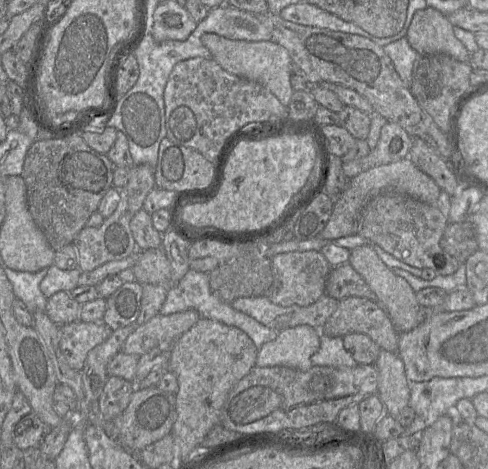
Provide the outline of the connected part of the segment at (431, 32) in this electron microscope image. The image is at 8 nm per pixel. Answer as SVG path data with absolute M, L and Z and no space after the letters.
M427 7L415 12L405 37L421 56L446 54L460 62L470 62L472 54L456 38L453 28L447 16Z

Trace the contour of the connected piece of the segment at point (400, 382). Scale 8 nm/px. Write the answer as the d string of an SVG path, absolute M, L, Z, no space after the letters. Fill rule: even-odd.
M381 349L375 365L378 371L377 394L385 407L385 413L397 416L409 405L410 389L404 363L397 353Z

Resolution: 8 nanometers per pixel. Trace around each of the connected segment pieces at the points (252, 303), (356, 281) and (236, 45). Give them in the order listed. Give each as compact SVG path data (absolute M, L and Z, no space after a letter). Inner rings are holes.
M265 296L238 298L231 306L267 327L278 316L293 312L299 307L298 305L283 307L272 303Z
M348 262L332 267L326 280L325 293L338 301L347 297L377 301L367 283Z
M214 33L203 34L203 45L225 71L236 76L258 82L265 86L280 103L288 106L294 90L290 84L290 69L293 63L288 51L273 41L249 42L230 40Z

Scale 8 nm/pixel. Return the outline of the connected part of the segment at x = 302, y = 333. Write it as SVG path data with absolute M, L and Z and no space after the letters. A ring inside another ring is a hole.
M298 325L279 331L273 341L258 350L256 366L285 366L301 371L311 368L311 356L320 346L320 330Z

